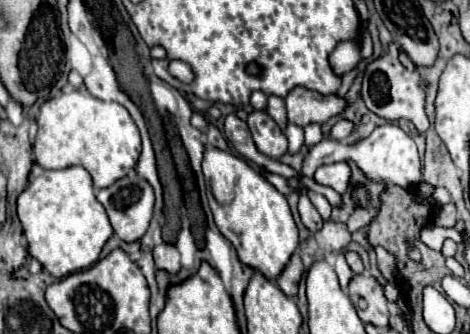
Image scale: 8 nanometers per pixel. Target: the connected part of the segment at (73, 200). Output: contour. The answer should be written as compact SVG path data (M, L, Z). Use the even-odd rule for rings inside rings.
M81 165L43 171L43 175L35 177L17 199L17 217L23 225L29 253L57 279L91 267L113 233L103 205L95 199L91 175Z

